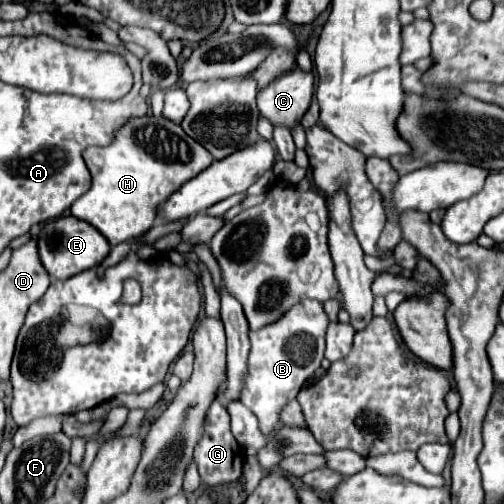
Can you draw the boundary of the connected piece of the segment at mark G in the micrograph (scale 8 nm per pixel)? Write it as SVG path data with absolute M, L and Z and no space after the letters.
M213 400L213 404L209 406L209 412L205 416L203 422L203 436L195 446L195 454L193 454L201 480L207 486L217 486L217 484L225 484L225 482L235 482L241 478L241 470L243 470L243 454L239 450L239 444L235 442L231 428L229 428L229 414L227 408L219 402Z

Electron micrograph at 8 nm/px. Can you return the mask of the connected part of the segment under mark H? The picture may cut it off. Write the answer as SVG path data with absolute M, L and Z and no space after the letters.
M163 116L129 118L109 146L87 148L83 160L91 172L91 188L71 206L71 214L95 226L111 246L125 240L143 236L157 216L157 206L173 194L183 182L205 170L213 158L211 154L191 140L179 124Z

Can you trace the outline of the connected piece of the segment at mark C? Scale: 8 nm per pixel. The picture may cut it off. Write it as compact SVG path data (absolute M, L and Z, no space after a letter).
M293 66L257 92L257 108L271 124L297 124L309 108L315 80L311 72Z

